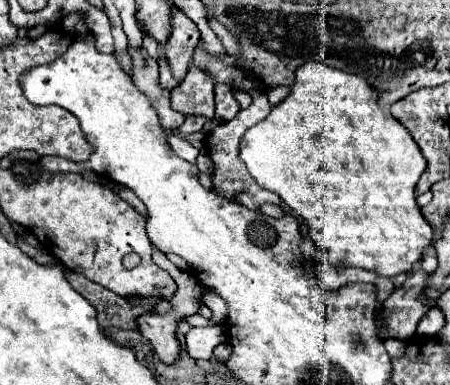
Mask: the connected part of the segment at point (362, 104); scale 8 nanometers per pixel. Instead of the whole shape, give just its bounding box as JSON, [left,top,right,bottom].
[241,62,433,278]

